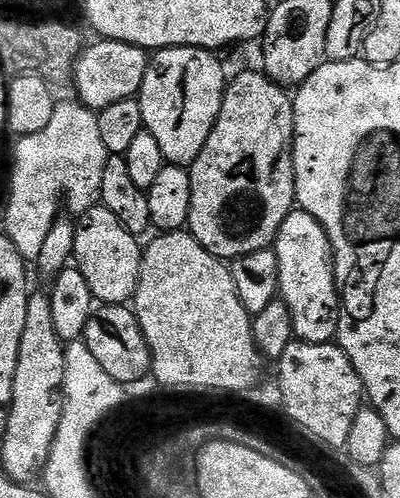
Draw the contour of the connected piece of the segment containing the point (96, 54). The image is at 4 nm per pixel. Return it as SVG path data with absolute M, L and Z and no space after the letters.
M100 38L95 42L97 44L89 43L76 59L74 81L76 80L75 95L79 103L86 108L99 110L106 106L114 106L114 102L133 99L146 78L149 53L138 46L117 40Z

